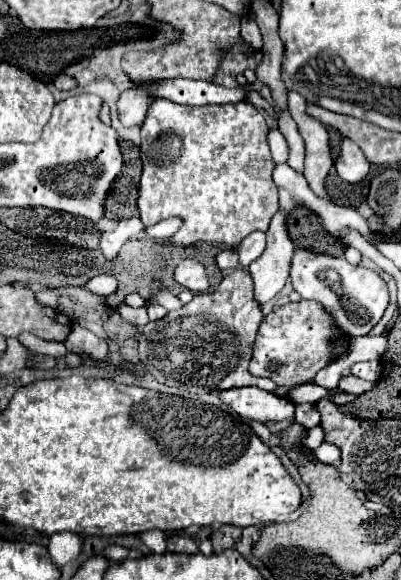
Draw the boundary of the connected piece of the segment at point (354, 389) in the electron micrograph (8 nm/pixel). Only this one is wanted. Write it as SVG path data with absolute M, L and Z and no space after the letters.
M349 375L349 377L345 377L345 379L339 381L339 389L345 391L345 393L353 393L353 395L363 395L363 393L375 389L375 387L377 387L377 383L363 381L363 379L357 379L353 375Z

